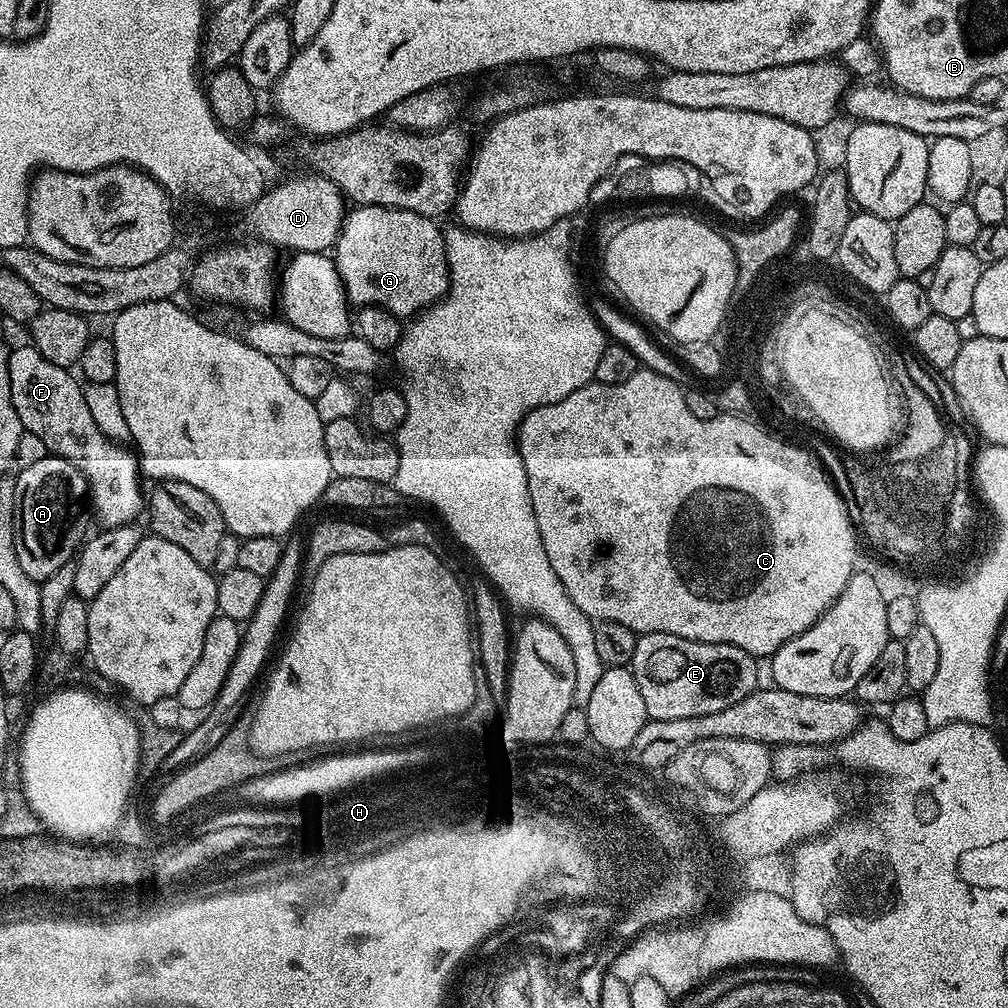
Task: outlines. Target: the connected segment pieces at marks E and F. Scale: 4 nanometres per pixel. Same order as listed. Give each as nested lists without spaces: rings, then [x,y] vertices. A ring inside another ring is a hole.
[[[645,632],[637,635],[634,646],[634,658],[630,665],[632,677],[642,690],[642,702],[646,702],[646,714],[649,720],[674,720],[676,718],[702,718],[706,714],[718,714],[726,706],[734,706],[746,698],[746,694],[755,692],[757,657],[738,650],[738,646],[729,644],[707,644],[678,638],[678,634]]]
[[[31,342],[9,351],[8,369],[10,402],[14,402],[20,425],[25,432],[38,434],[51,455],[66,458],[84,475],[95,523],[97,520],[97,525],[105,528],[133,523],[146,504],[146,492],[140,489],[140,461],[135,451],[127,452],[127,447],[108,440],[98,430],[86,407],[81,381],[69,369],[46,362]]]

